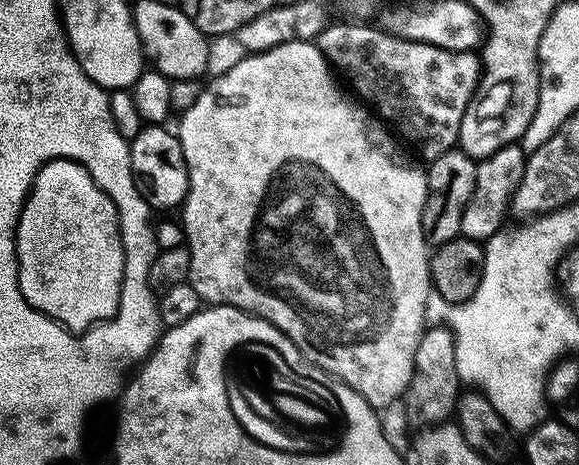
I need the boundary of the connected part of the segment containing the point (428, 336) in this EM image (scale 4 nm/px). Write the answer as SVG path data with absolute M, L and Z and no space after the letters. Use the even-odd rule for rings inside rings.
M428 325L417 344L417 356L411 382L407 385L405 401L410 413L420 418L423 424L443 424L456 413L461 395L461 379L457 372L457 348L455 333L450 326Z

